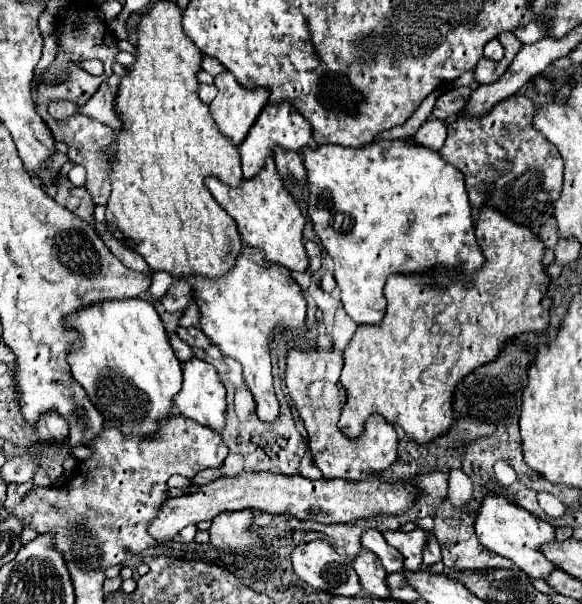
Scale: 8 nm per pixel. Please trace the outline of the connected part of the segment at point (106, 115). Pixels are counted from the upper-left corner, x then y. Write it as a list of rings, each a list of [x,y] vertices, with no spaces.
[[[109,76],[109,80],[105,80],[99,90],[95,92],[95,96],[85,102],[85,108],[81,108],[81,112],[85,112],[87,116],[93,116],[95,120],[103,120],[105,124],[113,126],[117,132],[123,128],[123,120],[115,110],[115,98],[119,92],[119,76]]]

